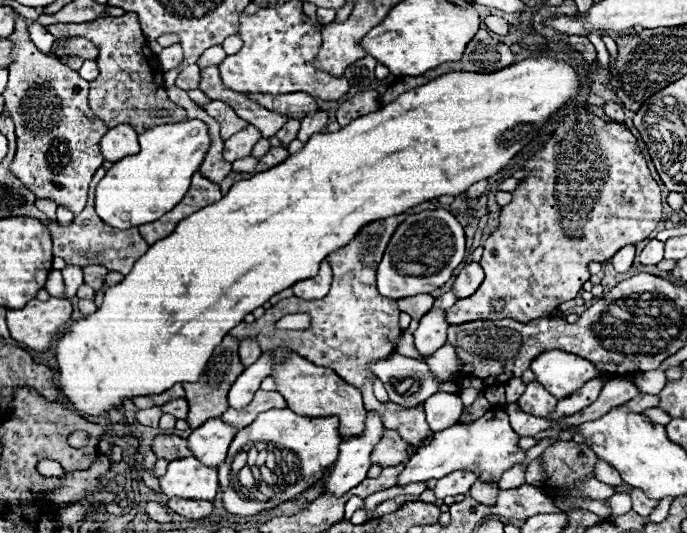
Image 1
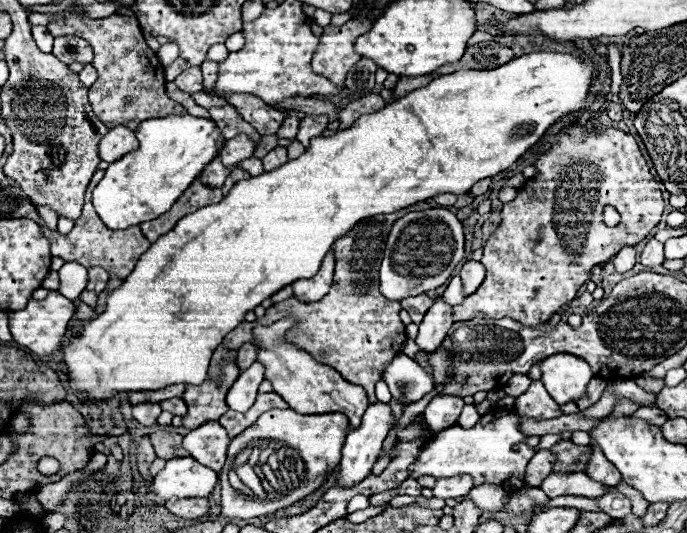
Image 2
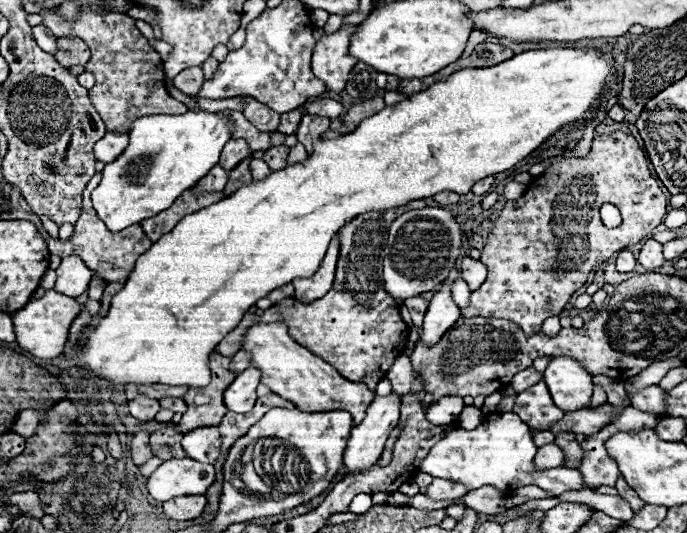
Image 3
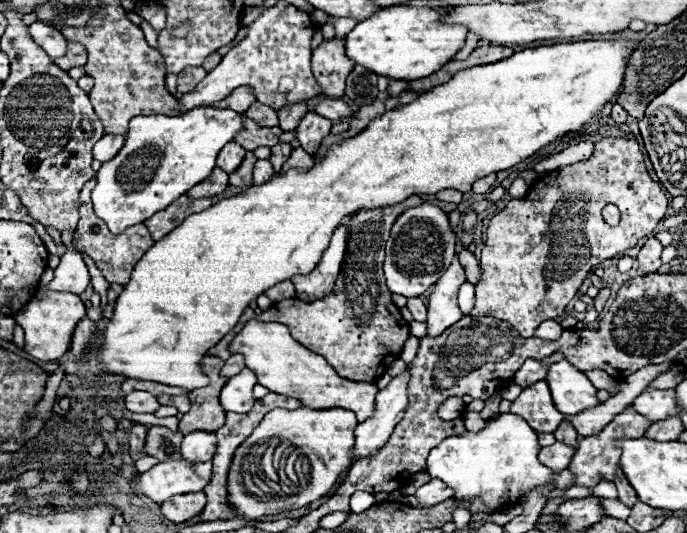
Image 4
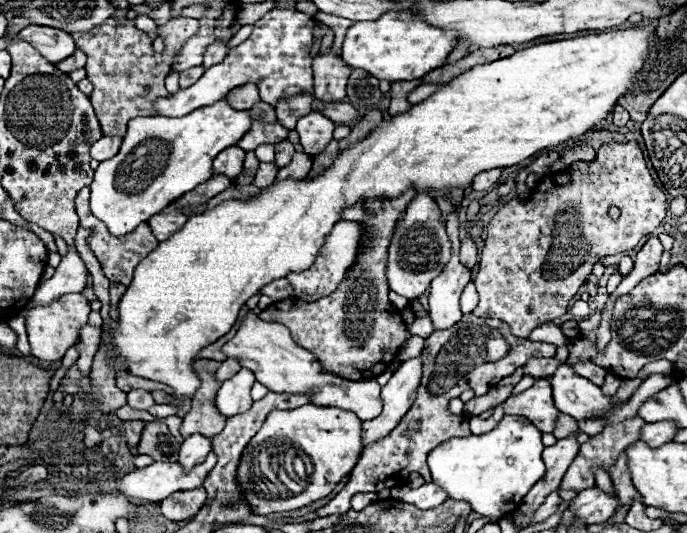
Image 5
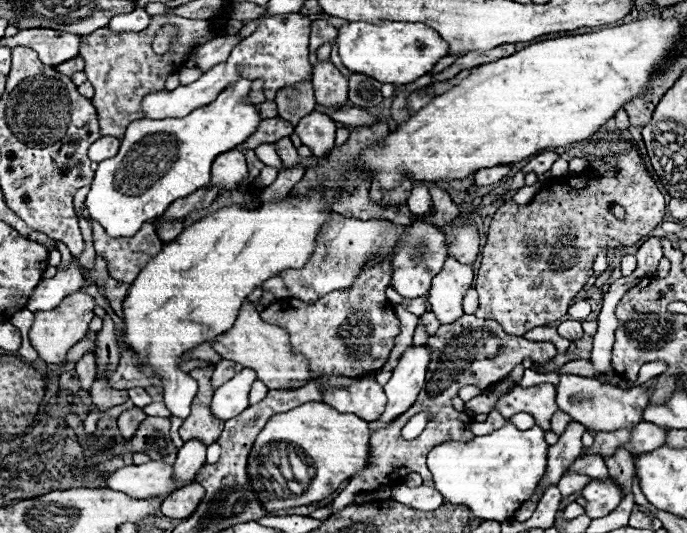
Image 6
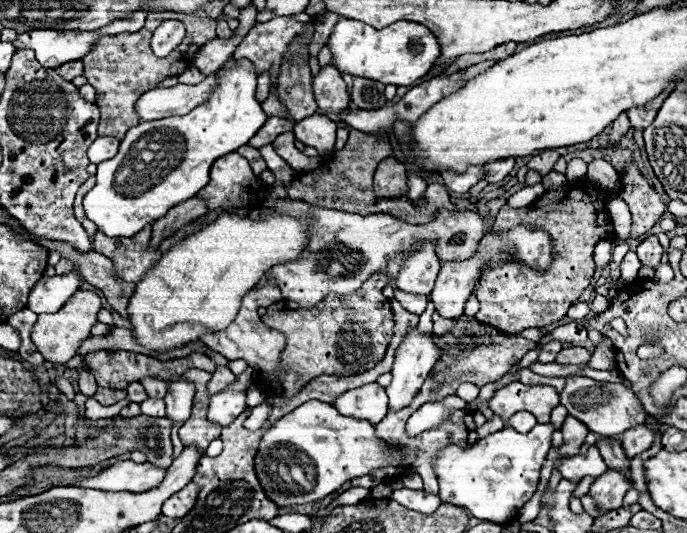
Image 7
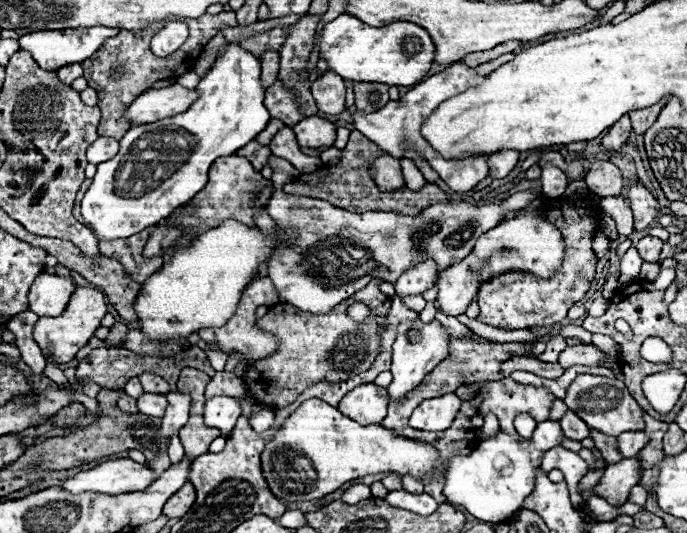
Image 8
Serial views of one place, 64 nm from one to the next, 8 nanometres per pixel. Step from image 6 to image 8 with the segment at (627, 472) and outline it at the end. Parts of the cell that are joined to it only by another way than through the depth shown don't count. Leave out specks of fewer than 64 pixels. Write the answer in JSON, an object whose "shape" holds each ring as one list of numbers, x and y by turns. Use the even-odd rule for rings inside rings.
{"shape":[[592,430,590,432,596,448,602,452,606,464,614,464,618,460,622,460,622,456,618,454,618,448,616,448,616,438,610,438,606,434,598,434,598,430]]}

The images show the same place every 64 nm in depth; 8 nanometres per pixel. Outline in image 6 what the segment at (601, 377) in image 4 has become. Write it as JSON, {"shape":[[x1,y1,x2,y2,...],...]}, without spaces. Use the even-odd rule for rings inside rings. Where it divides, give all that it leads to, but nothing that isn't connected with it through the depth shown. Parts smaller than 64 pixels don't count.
{"shape":[[586,358,566,362,562,368,554,370,554,372,556,372,556,374,576,374,576,376,588,376,588,378,592,378,592,376,596,374,596,370,592,368,590,360,586,360]]}

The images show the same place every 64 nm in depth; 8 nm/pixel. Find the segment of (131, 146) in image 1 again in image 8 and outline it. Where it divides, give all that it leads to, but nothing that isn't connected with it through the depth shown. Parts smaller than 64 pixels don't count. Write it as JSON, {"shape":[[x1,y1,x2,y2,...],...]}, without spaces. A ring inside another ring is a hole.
{"shape":[[100,136,96,142,92,142,92,146,86,150,86,158,90,164,106,162,106,160,114,158,114,154,118,154,118,140,104,138,104,136]]}

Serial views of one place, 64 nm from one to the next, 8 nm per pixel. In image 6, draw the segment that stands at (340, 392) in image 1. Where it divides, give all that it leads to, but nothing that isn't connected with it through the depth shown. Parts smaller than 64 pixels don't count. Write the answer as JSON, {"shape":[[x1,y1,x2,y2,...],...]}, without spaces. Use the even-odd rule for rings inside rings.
{"shape":[[264,292,256,304,246,300,240,308,240,314,238,314,234,326,228,332,224,332,218,338,208,340,208,342,224,360,232,360,232,362,238,362,246,368,256,370,258,380,262,380,270,390,294,390,294,388,300,388,300,386,308,384,310,380,314,380,314,376,310,376,310,372,308,372,306,358,292,354,288,332,284,328,266,324,264,320,260,320,256,308,260,304,262,306,272,304,274,300,276,300,276,296,272,292],[362,380,348,388,324,390,324,400,344,414,356,414,362,420,378,420,386,406,386,394,376,380]]}

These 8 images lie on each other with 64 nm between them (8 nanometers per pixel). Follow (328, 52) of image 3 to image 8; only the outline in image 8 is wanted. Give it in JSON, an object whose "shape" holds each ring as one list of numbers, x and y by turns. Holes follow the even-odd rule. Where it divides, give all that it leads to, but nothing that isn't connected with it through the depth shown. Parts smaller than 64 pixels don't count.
{"shape":[[326,72,312,84,312,96,320,112,340,114,346,108,344,106,346,86,344,86,344,80,338,78,338,74,334,72]]}

